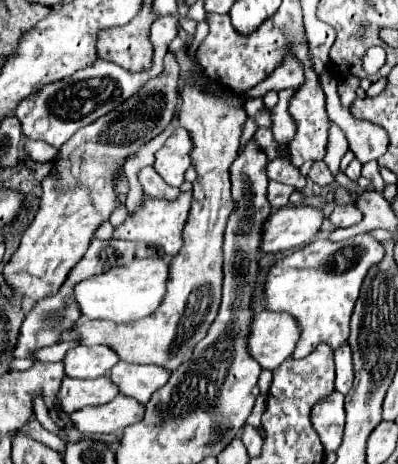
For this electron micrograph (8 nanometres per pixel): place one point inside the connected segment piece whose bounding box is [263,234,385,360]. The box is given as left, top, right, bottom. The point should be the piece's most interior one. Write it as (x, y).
(318, 284)

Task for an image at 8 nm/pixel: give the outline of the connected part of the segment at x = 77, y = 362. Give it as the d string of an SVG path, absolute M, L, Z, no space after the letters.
M75 346L63 358L65 376L69 378L99 378L117 362L117 354L107 346Z

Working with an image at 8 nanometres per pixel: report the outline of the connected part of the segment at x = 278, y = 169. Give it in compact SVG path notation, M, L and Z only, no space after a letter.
M277 158L277 160L269 162L267 164L267 176L269 176L269 180L291 184L297 190L303 190L303 186L305 186L305 178L299 174L299 170L295 166L291 166L287 162L287 158Z

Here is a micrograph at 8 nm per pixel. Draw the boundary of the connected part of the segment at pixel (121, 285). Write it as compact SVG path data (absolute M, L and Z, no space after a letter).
M135 258L127 266L107 270L79 282L73 290L81 316L87 320L111 320L111 322L135 322L157 310L165 296L165 284L169 278L169 258Z

